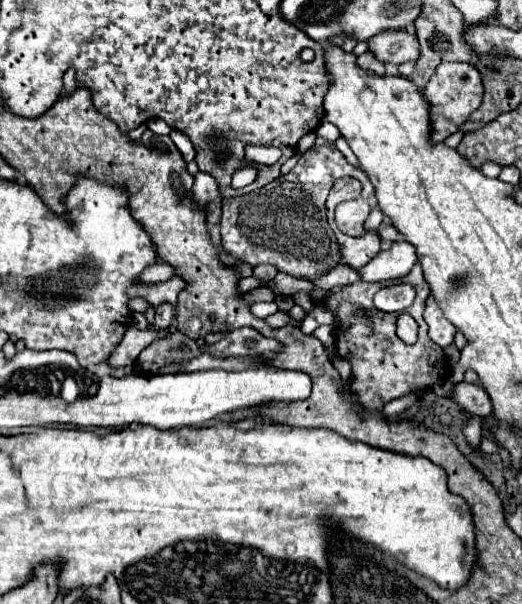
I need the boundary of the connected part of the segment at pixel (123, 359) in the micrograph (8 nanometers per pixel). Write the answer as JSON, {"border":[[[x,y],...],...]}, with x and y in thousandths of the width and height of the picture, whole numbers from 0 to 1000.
{"border":[[[247,541],[247,545],[239,548],[239,558],[236,558],[236,565],[228,568],[228,575],[213,584],[209,601],[213,601],[216,608],[243,608],[243,604],[255,604],[255,598],[262,594],[262,588],[266,588],[289,565],[312,561],[312,558],[320,558],[328,548],[331,548],[331,541],[308,545],[308,548]]]}

